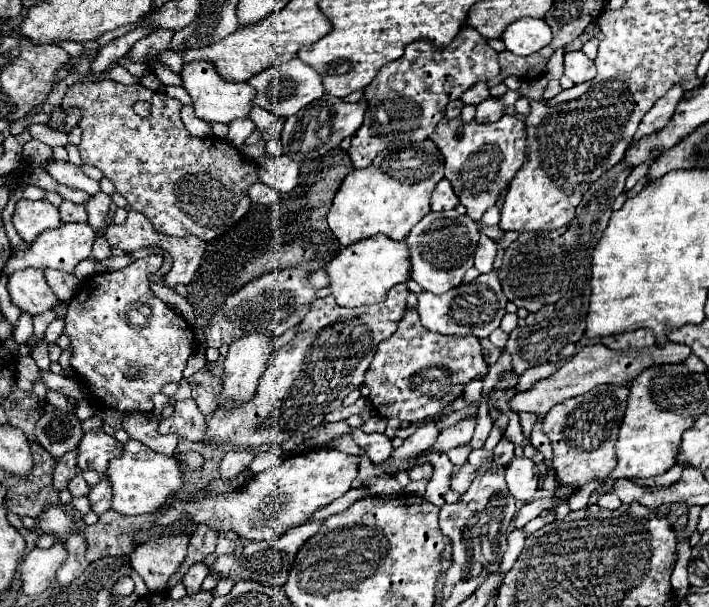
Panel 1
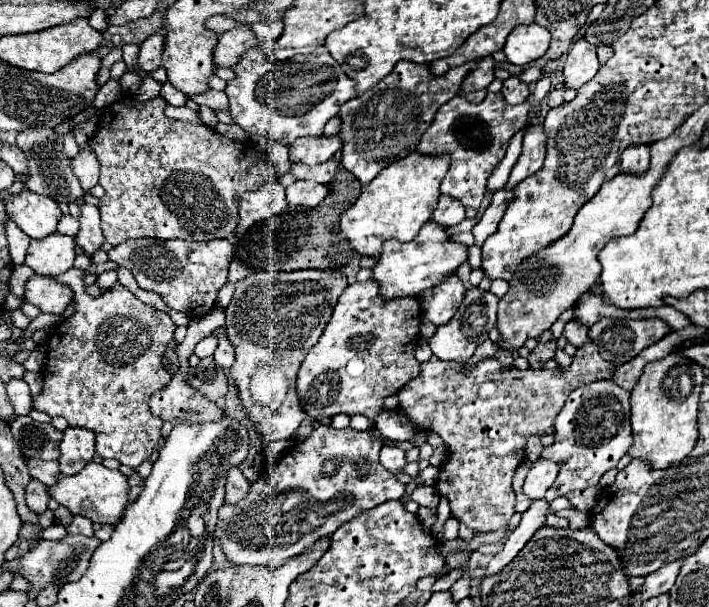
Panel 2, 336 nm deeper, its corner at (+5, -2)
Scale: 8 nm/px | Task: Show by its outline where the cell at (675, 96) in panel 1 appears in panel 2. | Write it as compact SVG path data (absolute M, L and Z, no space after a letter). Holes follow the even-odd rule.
M642 144L642 146L628 146L622 156L620 156L622 164L620 164L620 172L630 172L630 174L638 174L638 172L646 172L646 166L648 166L648 160L650 160L650 152L648 152L648 146Z

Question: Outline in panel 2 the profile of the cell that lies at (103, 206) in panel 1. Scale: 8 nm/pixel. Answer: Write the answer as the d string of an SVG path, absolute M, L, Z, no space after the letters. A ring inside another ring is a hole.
M86 146L76 158L70 160L70 170L76 174L76 178L82 184L84 192L90 192L96 184L98 184L98 172L100 172L100 164L94 158L94 152Z

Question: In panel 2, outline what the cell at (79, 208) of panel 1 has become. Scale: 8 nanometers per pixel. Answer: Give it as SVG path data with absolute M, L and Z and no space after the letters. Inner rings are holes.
M84 204L80 212L80 230L76 234L78 246L86 250L88 256L92 256L104 242L104 234L100 228L100 212L96 206Z

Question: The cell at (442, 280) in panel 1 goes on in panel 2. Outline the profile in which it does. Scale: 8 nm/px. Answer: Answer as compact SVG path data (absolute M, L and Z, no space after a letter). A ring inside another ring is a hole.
M456 274L446 276L440 284L432 288L430 300L422 302L424 318L436 326L448 322L454 316L454 310L460 306L464 292L464 284Z

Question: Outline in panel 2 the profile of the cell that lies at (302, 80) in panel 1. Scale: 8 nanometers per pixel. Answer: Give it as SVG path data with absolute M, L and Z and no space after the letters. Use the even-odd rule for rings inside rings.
M250 48L238 64L234 64L236 78L228 82L226 94L230 98L230 114L238 126L242 126L248 134L264 134L276 142L292 144L298 136L318 136L324 130L324 124L338 114L340 106L354 98L354 82L342 74L342 68L334 58L320 48L320 54L310 56L294 56L290 60L268 60L260 48Z

